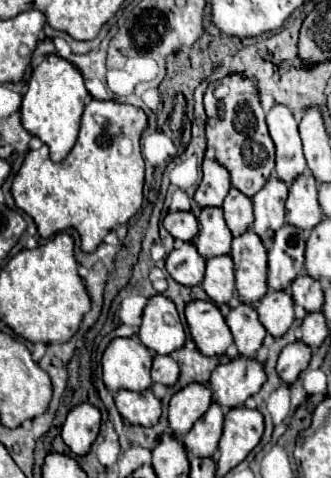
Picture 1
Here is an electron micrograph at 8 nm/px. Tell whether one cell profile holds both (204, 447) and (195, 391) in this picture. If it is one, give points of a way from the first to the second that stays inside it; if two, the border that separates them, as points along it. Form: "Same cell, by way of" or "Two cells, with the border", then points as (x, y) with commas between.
Two cells, with the border (180, 438), (185, 433), (188, 433), (195, 424), (195, 421), (205, 414), (213, 400)

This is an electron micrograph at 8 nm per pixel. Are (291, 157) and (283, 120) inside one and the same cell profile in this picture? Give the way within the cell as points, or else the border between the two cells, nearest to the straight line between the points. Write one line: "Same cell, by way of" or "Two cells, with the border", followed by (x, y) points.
Same cell, by way of (292, 144)

